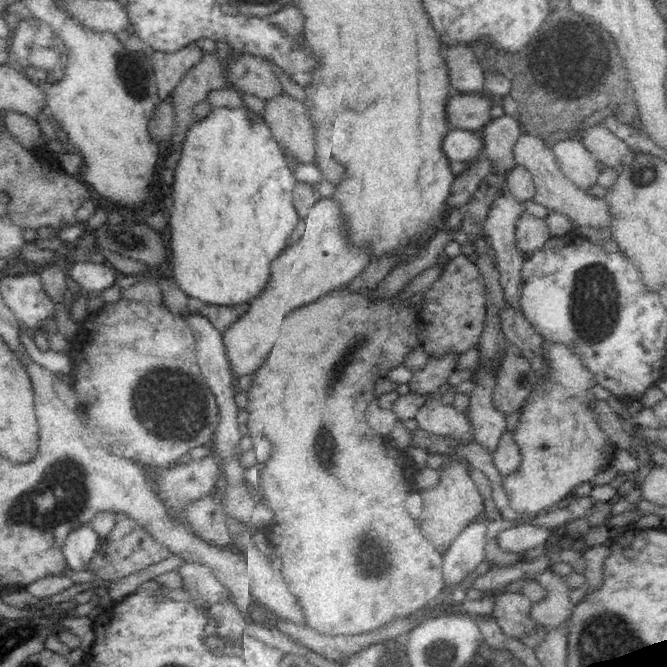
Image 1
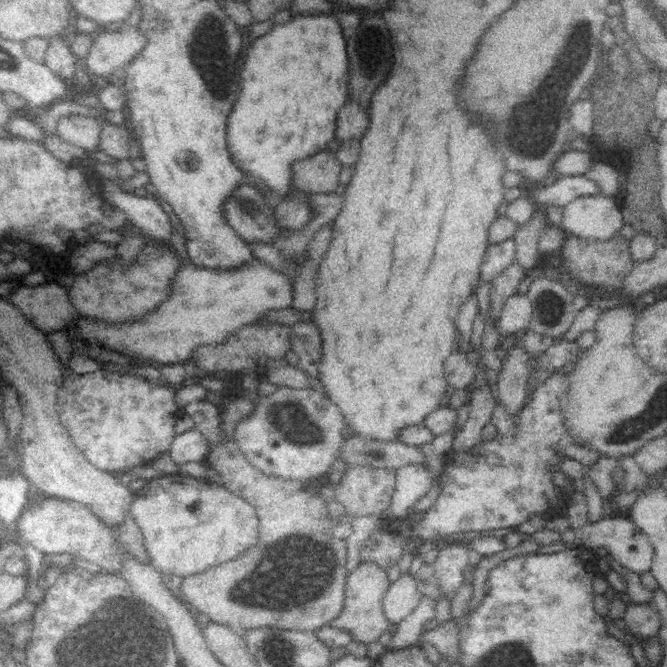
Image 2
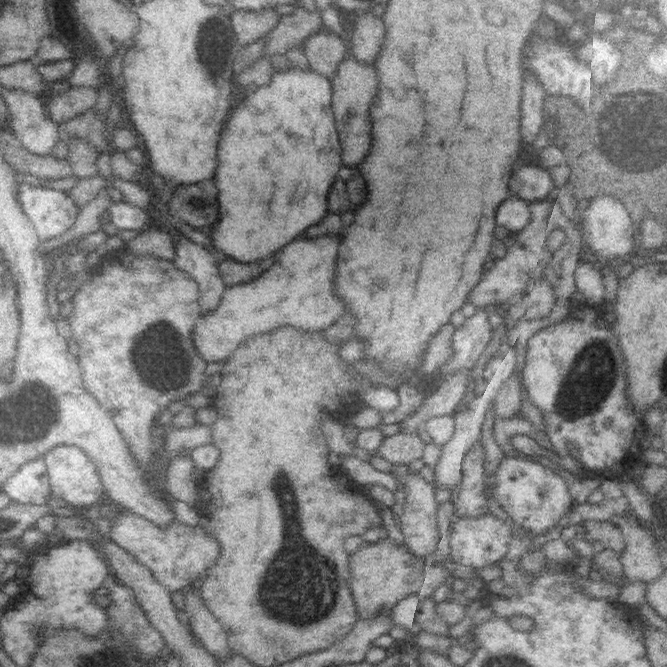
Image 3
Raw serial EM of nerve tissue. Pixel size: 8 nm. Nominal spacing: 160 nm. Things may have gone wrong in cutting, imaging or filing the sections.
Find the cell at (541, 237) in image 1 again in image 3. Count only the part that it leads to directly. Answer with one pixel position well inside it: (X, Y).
(536, 302)

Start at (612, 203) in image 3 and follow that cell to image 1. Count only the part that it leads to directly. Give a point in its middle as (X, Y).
(576, 163)

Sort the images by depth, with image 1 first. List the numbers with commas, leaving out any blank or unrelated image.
1, 3, 2

